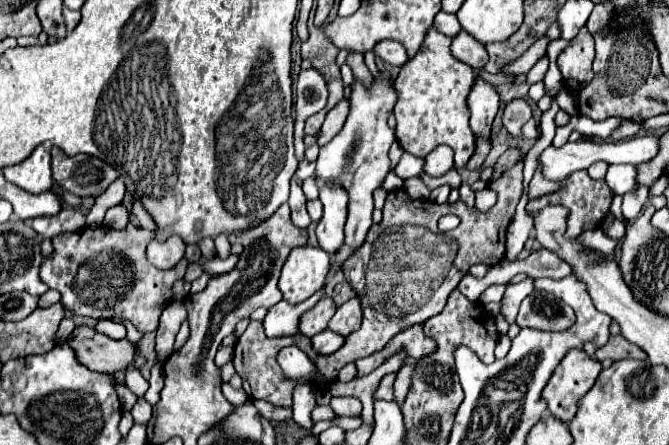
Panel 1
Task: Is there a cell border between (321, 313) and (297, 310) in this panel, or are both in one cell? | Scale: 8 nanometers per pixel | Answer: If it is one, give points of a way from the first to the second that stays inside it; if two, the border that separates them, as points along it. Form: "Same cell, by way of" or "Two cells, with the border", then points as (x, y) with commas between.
Two cells, with the border (299, 333), (298, 324), (300, 316), (306, 310), (315, 306), (318, 300), (325, 295)

